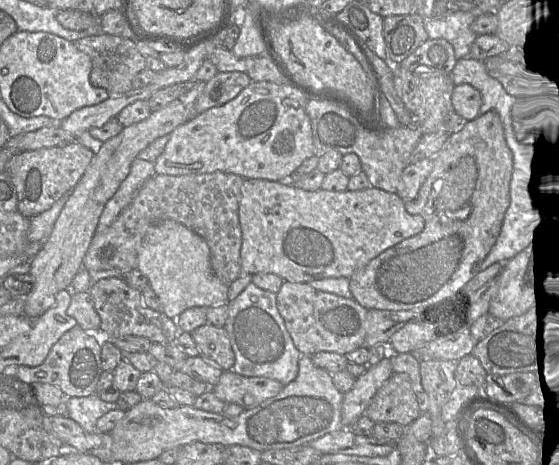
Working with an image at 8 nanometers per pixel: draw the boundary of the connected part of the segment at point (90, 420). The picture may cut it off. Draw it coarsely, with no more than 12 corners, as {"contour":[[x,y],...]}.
{"contour":[[98,393],[67,397],[66,415],[88,433],[117,409]]}

